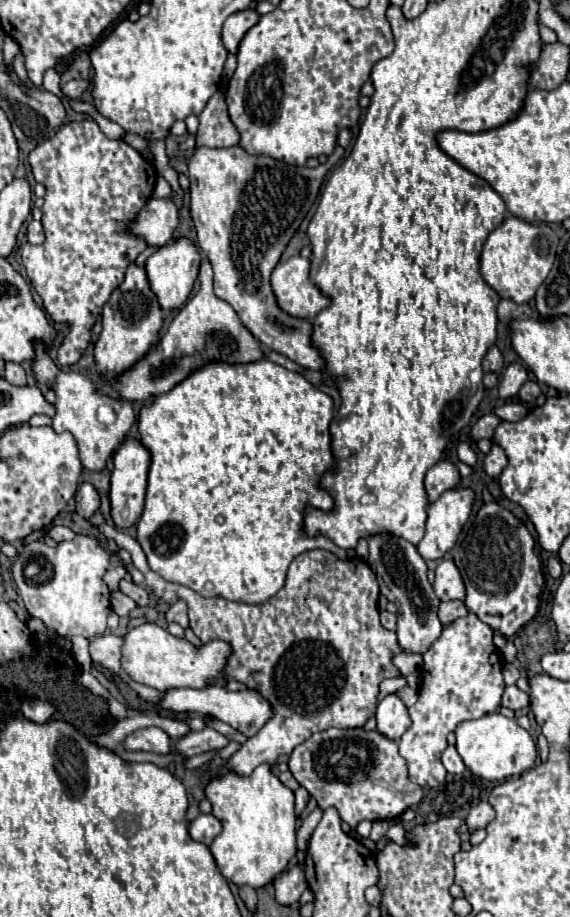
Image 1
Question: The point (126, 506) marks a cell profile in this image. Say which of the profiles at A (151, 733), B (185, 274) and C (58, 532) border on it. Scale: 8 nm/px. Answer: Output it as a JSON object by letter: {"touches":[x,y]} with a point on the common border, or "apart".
{"A":"apart","B":"apart","C":"apart"}

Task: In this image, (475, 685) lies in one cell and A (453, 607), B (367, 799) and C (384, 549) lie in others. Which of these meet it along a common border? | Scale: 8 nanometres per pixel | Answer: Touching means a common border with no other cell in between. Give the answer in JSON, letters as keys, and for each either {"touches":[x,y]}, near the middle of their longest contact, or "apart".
{"A":{"touches":[456,619]},"B":{"touches":[407,768]},"C":{"touches":[434,641]}}

